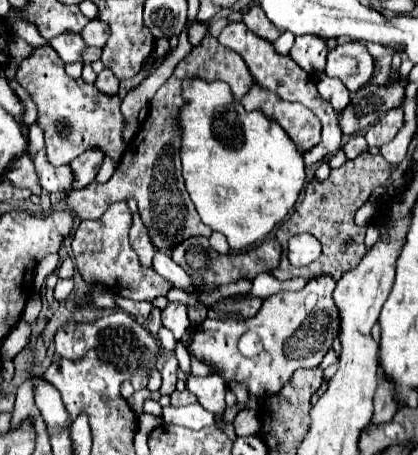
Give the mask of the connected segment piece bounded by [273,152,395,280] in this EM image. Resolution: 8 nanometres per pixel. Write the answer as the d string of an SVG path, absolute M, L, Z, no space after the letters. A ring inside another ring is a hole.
M363 152L355 160L347 160L341 168L331 170L327 180L313 178L307 184L305 198L303 198L301 206L277 230L277 240L283 248L283 258L281 258L279 268L273 270L273 276L277 276L279 280L291 280L291 278L297 278L297 276L309 280L317 274L331 274L339 280L347 270L355 268L359 264L359 260L365 256L365 244L363 244L365 228L357 226L353 222L355 212L369 200L369 196L373 194L375 188L383 186L389 180L393 170L395 170L395 166L391 166L381 154ZM299 232L313 234L323 246L321 256L305 268L291 266L289 258L287 258L287 242L289 242L291 236L295 236Z

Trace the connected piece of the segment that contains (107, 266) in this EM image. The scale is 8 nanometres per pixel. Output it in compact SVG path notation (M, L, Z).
M117 202L97 220L83 220L73 234L73 256L75 264L85 278L85 282L101 282L111 292L131 298L131 300L155 300L157 296L165 296L173 286L163 276L155 274L155 270L145 268L133 248L129 246L129 228L131 228L131 212L127 202Z

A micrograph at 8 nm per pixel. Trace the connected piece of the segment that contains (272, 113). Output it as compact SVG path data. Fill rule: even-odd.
M255 84L251 92L241 98L241 104L247 112L261 110L269 120L277 122L297 144L301 154L311 150L321 140L321 122L311 110L301 104L279 100L271 90L261 88L259 84Z

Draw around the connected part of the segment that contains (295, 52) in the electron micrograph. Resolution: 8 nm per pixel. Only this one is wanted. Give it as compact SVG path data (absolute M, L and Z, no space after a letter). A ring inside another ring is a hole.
M311 34L303 36L303 40L295 40L289 56L311 76L319 76L325 70L325 58L327 58L327 44L325 40L319 40Z

